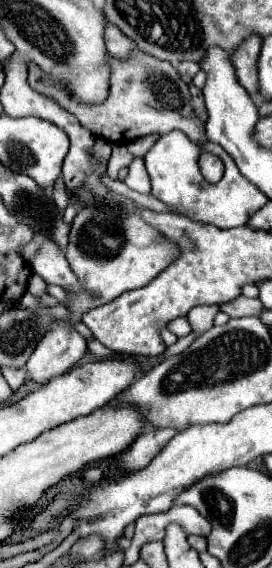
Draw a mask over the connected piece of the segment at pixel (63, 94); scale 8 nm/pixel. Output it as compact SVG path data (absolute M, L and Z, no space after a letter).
M136 52L132 60L124 62L110 58L110 66L112 66L110 94L102 104L78 104L68 96L66 90L52 84L48 76L44 76L44 72L40 72L40 68L34 64L30 64L28 70L28 84L32 90L50 96L62 108L72 112L78 118L78 122L84 128L88 128L96 138L108 140L112 144L118 144L120 140L130 142L134 138L142 138L148 134L166 134L172 130L184 132L198 146L204 146L208 142L204 120L198 118L192 108L190 90L170 62L158 60L144 52Z

